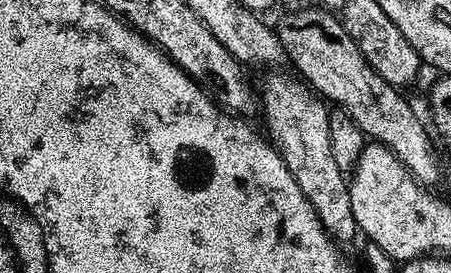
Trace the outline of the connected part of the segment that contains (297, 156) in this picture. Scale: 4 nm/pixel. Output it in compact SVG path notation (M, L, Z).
M273 72L269 83L259 90L259 106L265 109L265 120L269 124L271 141L283 156L295 184L303 188L303 196L311 200L311 208L319 216L323 228L338 247L359 238L355 224L355 212L351 212L351 196L346 171L335 164L331 153L329 131L330 107L300 77L288 78Z

